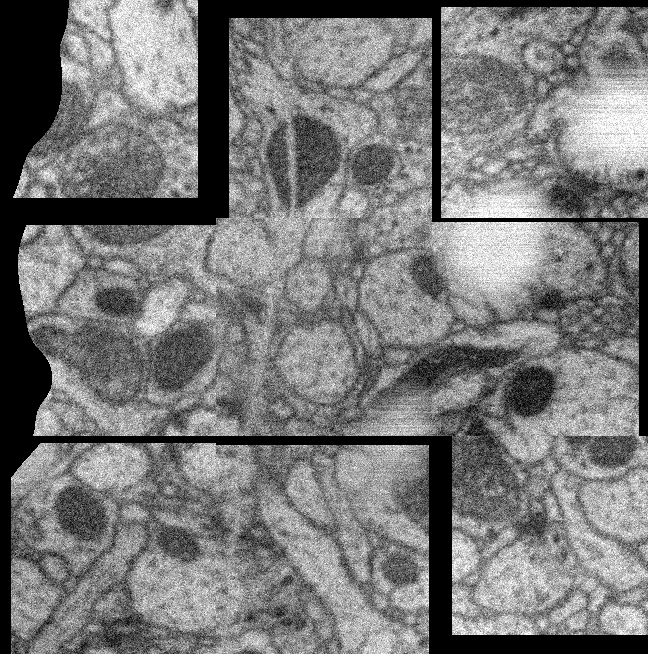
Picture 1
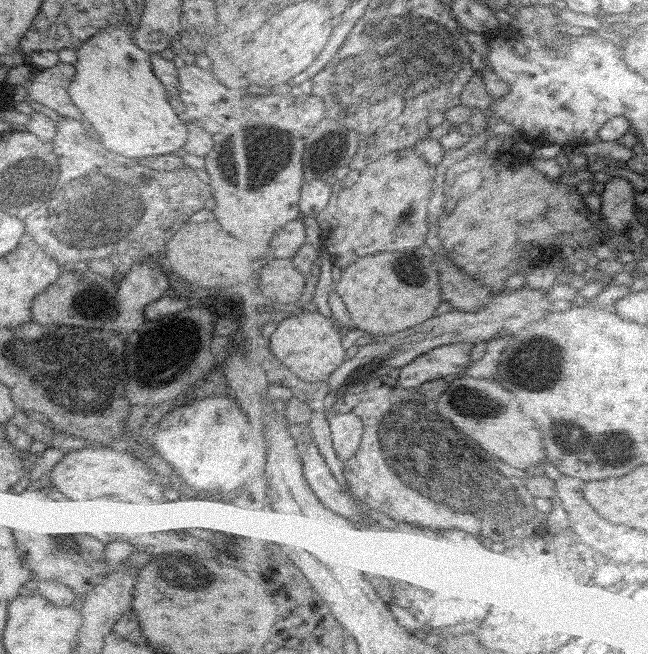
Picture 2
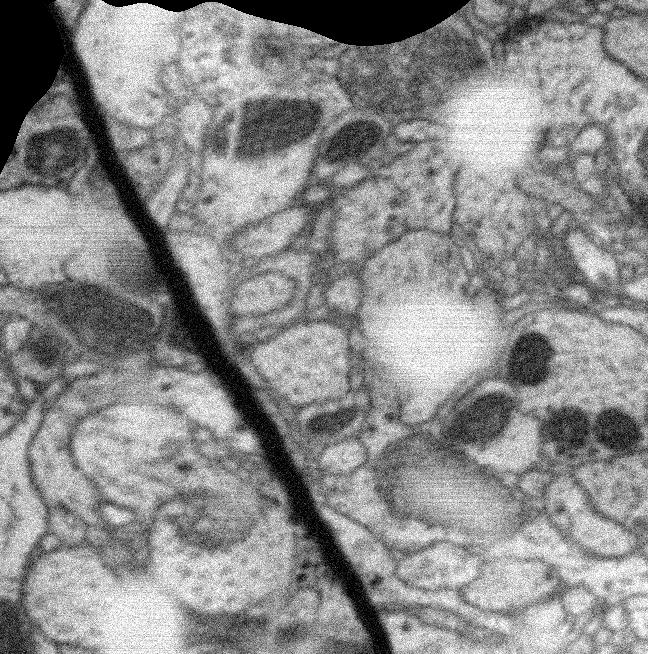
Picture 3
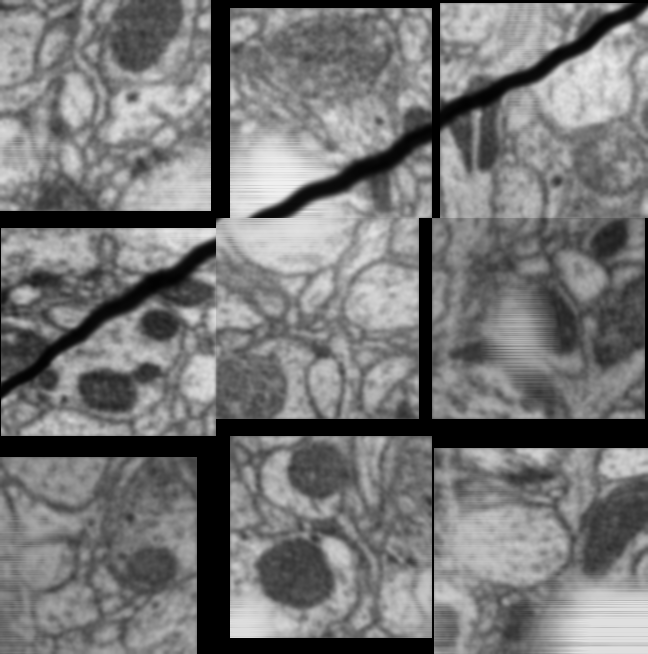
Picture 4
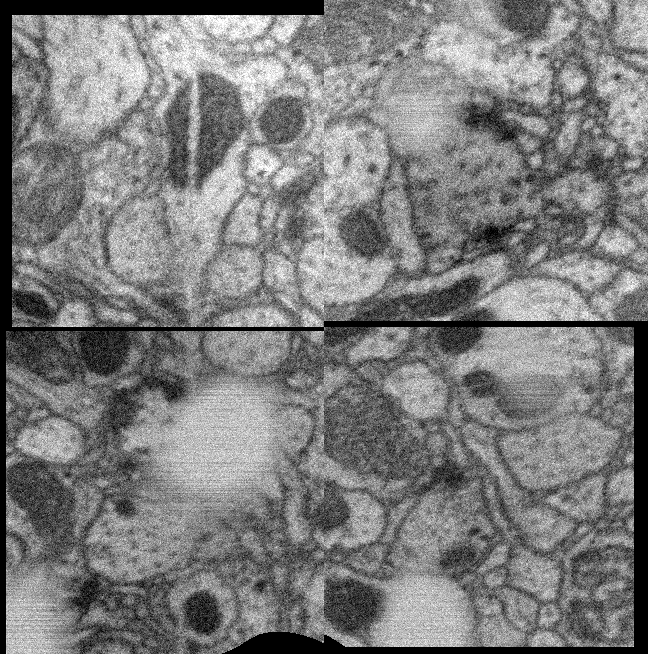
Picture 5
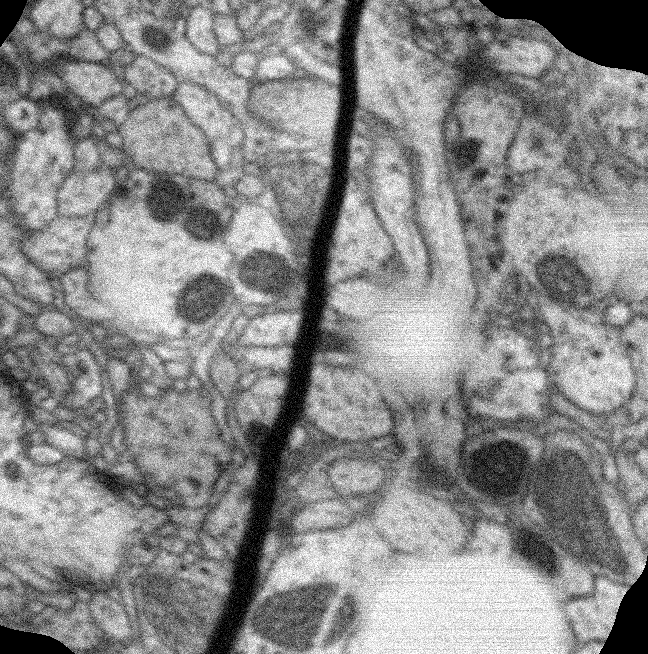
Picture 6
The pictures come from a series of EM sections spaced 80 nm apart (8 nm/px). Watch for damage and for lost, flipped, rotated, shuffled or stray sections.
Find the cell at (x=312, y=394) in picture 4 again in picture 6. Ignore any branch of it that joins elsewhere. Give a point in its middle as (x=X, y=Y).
(x=358, y=298)

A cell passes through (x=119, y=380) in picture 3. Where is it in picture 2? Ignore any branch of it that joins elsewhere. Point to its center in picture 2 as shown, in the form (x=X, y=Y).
(x=54, y=552)

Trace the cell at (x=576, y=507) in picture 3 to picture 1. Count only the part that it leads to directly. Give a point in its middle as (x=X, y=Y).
(x=615, y=564)

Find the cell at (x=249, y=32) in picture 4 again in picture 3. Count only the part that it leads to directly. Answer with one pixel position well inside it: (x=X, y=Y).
(x=494, y=13)

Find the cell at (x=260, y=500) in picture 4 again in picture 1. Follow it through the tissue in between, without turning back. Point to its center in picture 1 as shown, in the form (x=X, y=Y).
(x=459, y=599)

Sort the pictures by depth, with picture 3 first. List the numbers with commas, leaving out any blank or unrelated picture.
3, 6, 2, 1, 5, 4

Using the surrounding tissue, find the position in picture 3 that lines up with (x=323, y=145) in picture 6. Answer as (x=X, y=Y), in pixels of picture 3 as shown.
(x=477, y=551)

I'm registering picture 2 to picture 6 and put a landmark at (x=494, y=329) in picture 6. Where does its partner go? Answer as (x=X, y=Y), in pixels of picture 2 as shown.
(x=237, y=481)

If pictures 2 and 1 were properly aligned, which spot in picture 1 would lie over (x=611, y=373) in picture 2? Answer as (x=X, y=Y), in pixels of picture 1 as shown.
(x=601, y=399)

